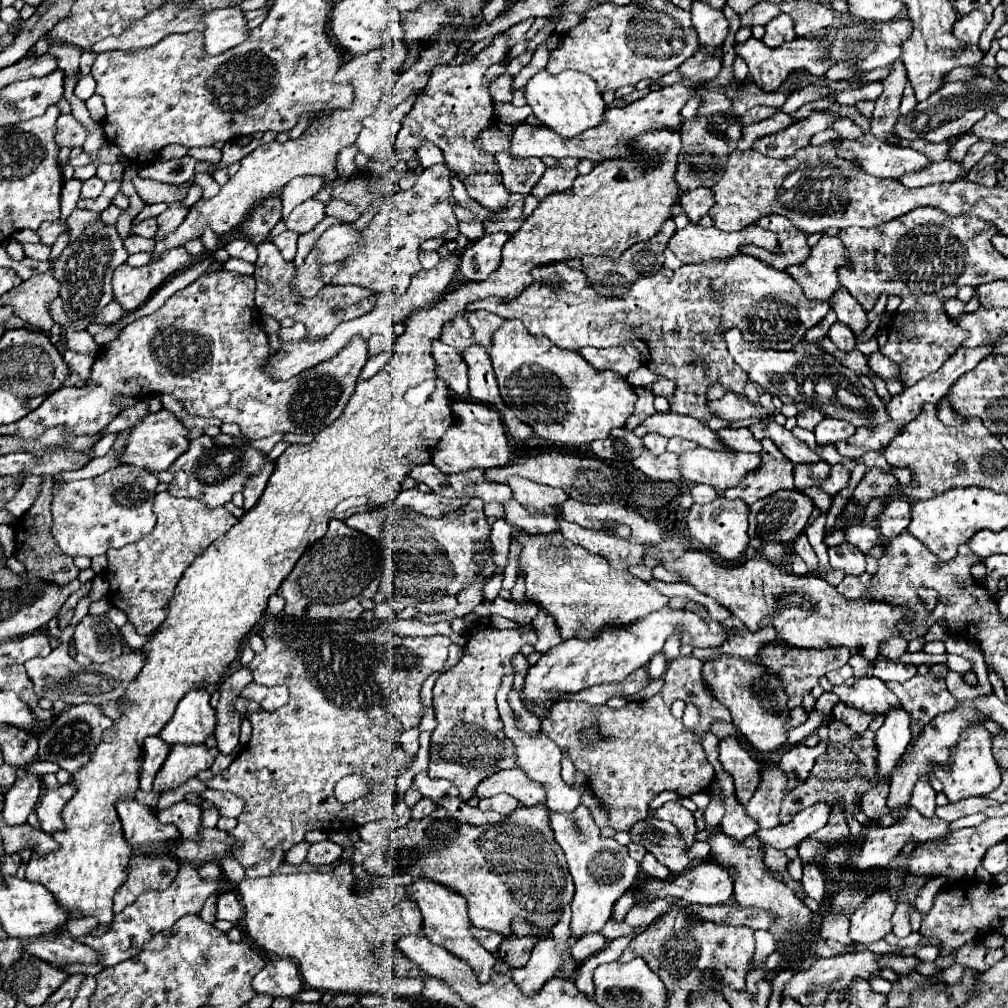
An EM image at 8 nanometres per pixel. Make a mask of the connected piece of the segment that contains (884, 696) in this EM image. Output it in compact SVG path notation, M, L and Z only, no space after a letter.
M872 677L872 679L856 679L852 687L848 685L838 685L832 689L834 695L846 705L858 707L864 713L878 717L878 715L888 715L894 709L902 709L900 699L884 685L884 681Z

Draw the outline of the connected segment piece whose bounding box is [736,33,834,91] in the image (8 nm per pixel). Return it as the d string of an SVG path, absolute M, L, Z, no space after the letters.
M808 35L802 39L794 39L790 43L784 43L780 49L768 49L762 41L758 39L748 39L742 45L736 45L738 55L746 61L748 69L750 69L750 79L764 91L778 91L778 87L782 85L782 81L786 79L786 75L794 69L808 69L812 75L822 77L832 65L834 61L830 59L830 49L832 45L826 45L826 35Z

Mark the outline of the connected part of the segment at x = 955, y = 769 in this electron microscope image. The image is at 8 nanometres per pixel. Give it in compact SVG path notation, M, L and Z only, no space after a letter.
M982 725L966 727L964 733L960 733L958 745L952 749L952 757L948 765L938 765L934 769L934 777L942 781L944 793L950 799L950 803L956 803L960 799L974 797L974 795L986 795L1000 785L1000 771L990 751L990 745L992 745L990 737L992 735Z

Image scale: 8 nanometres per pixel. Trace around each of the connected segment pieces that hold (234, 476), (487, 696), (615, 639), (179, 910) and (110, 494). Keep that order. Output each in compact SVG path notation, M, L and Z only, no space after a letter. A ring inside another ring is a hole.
M224 433L218 437L202 435L194 439L190 443L190 449L170 465L168 471L174 475L174 479L170 481L168 491L174 497L198 499L208 509L216 509L228 503L234 493L242 491L244 481L252 473L258 473L264 467L264 461L268 461L268 457L262 451L248 447L246 437L228 437Z
M478 623L470 629L468 649L464 649L460 663L436 679L434 713L438 727L432 733L428 775L432 779L452 781L458 787L458 797L464 801L472 797L472 789L476 789L476 783L484 777L516 767L516 749L512 741L506 739L504 725L496 711L496 691L500 679L506 673L514 673L510 659L524 643L536 643L534 629L528 633L520 629L500 631ZM452 721L458 721L458 725L452 725Z
M672 607L662 609L660 613L650 613L644 621L632 625L632 629L618 629L608 627L596 641L580 641L578 637L562 641L552 651L544 653L536 665L530 667L524 689L522 689L522 703L528 709L542 707L552 709L562 697L570 693L578 693L586 687L600 685L600 683L620 683L636 669L648 665L648 661L662 651L664 641L682 625L682 643L690 647L718 647L726 639L726 631L718 621L702 621L694 611L676 611Z
M180 865L178 875L176 875L176 879L172 881L172 885L168 889L142 893L142 897L138 897L136 903L128 905L124 911L114 915L114 919L112 919L112 923L110 923L110 927L104 935L100 935L100 937L90 935L92 926L97 925L95 917L84 917L84 919L74 919L74 921L70 919L68 925L66 925L66 931L74 941L80 941L80 943L96 949L100 953L100 965L112 967L116 963L122 963L122 961L138 955L146 941L150 941L156 933L160 933L164 929L170 929L180 917L184 917L188 913L200 913L204 901L214 891L218 891L218 887L220 887L220 883L216 883L216 881L202 881L196 867Z
M120 465L94 479L64 483L52 501L52 535L56 543L70 557L96 557L108 549L120 549L142 539L156 525L156 515L152 513L156 485L158 479L154 473L136 465Z

